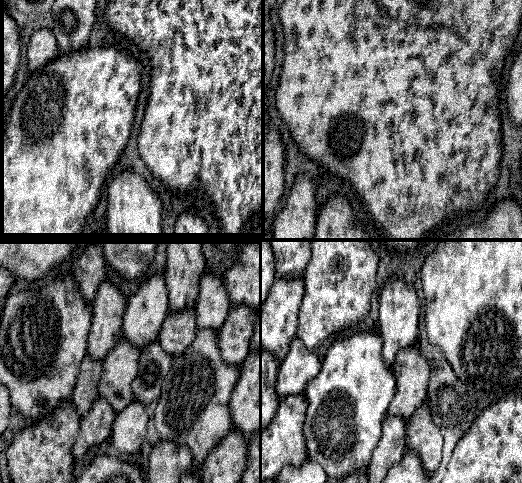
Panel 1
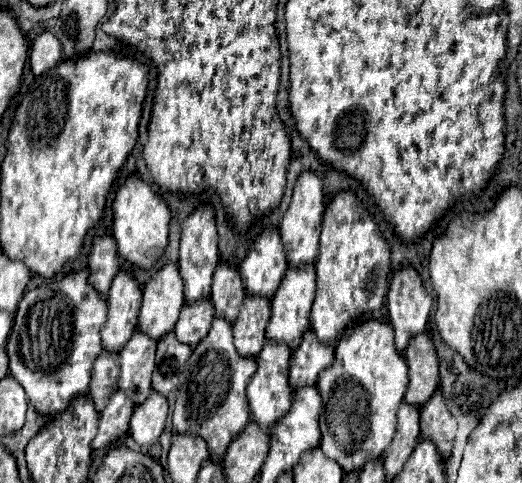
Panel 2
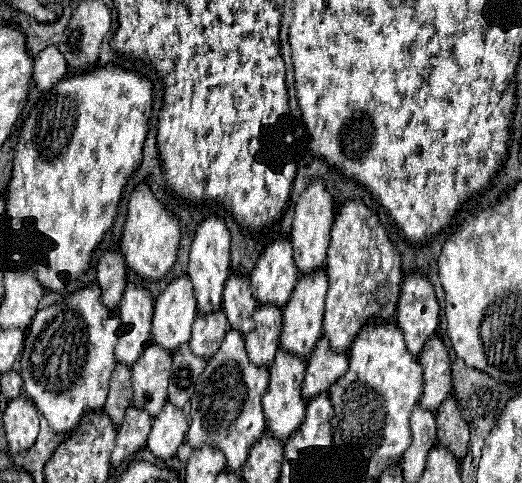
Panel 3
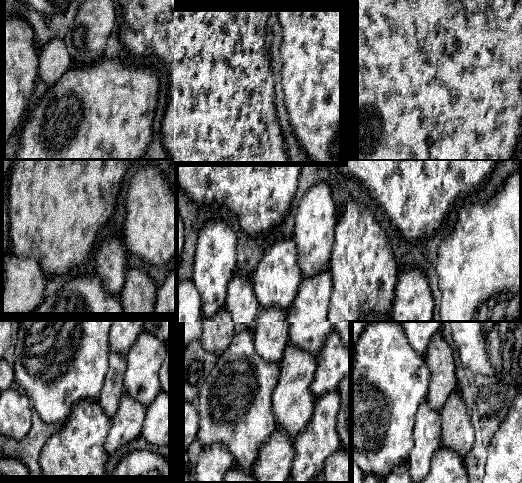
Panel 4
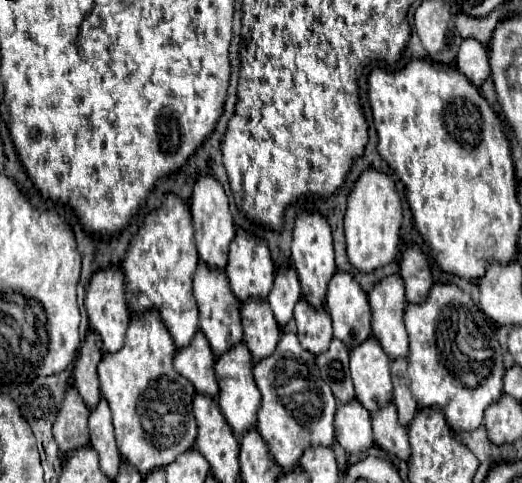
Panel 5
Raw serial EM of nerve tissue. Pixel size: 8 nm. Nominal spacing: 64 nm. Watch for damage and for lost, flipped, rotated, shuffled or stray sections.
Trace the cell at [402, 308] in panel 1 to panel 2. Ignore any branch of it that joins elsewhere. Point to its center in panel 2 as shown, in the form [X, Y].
[409, 302]

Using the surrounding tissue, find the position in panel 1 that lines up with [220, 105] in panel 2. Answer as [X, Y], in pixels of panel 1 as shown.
[215, 101]

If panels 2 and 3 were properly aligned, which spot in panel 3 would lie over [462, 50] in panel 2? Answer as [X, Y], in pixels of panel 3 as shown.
[467, 56]

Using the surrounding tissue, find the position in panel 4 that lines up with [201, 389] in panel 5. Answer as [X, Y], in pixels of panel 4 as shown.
[330, 386]

